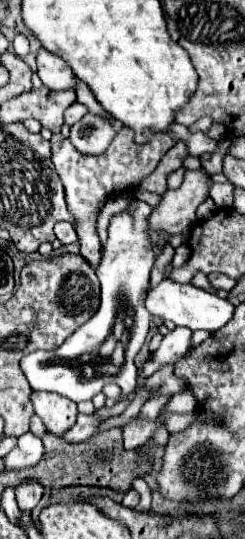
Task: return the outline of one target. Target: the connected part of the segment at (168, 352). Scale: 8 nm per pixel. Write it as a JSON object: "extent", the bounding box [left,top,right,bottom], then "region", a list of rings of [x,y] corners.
{"extent":[138,328,192,388],"region":[[[176,328],[162,338],[160,348],[156,352],[152,352],[152,360],[148,364],[144,364],[144,368],[138,374],[140,388],[146,384],[146,378],[150,378],[156,370],[160,370],[166,364],[176,364],[188,352],[190,336],[192,336],[192,332],[188,332],[186,328]]]}

